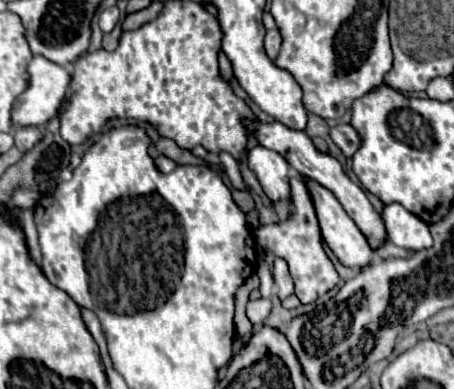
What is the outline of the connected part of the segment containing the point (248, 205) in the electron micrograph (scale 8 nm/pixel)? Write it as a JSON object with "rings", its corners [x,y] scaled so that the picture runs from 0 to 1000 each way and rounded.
{"rings":[[[511,488],[511,504],[515,504],[520,524],[524,524],[537,545],[546,545],[546,540],[559,535],[559,509],[551,504],[546,488]]]}

